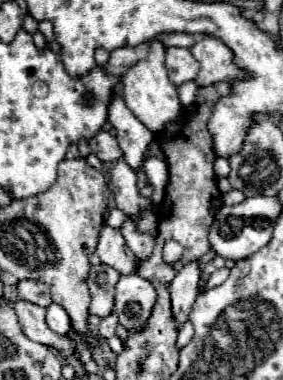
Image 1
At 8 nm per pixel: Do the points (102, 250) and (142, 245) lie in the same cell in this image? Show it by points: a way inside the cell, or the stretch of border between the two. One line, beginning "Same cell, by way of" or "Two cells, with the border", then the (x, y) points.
Two cells, with the border (120, 230), (122, 236), (124, 237), (125, 245), (127, 246), (130, 256), (132, 256), (134, 260), (137, 260)

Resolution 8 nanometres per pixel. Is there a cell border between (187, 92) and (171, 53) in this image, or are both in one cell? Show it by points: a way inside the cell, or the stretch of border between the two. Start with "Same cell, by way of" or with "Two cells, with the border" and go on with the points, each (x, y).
Two cells, with the border (177, 87), (181, 86), (184, 82), (188, 82), (188, 80), (195, 81)

